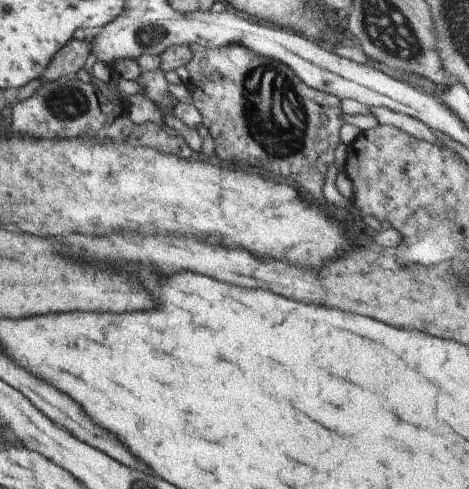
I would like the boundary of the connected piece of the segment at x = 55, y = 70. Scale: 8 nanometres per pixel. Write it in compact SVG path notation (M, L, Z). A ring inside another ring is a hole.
M87 32L81 40L71 38L48 63L48 75L73 74L81 69L91 50L91 36Z

